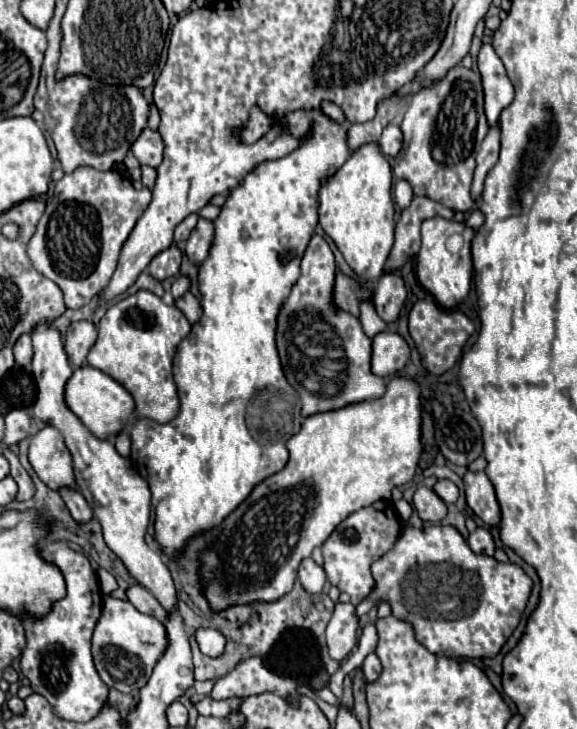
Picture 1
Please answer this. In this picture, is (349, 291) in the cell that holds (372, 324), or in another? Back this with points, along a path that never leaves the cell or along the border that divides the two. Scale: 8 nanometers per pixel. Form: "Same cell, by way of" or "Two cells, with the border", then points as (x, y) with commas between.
Two cells, with the border (359, 317), (358, 301), (360, 299), (372, 299)

